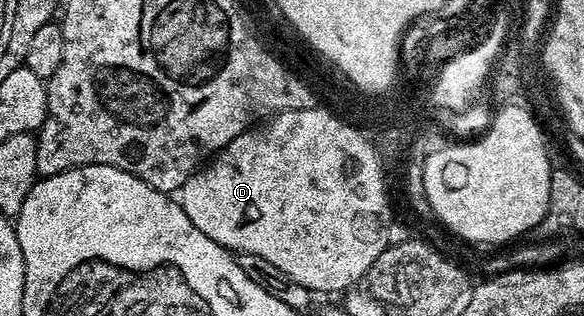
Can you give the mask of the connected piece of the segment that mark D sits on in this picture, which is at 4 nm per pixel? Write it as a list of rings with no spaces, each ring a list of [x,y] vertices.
[[[316,106],[309,109],[301,109],[296,112],[280,112],[268,119],[262,126],[252,126],[246,132],[242,132],[233,142],[226,144],[221,151],[216,152],[206,164],[200,167],[198,172],[190,176],[183,183],[183,187],[177,193],[179,205],[185,210],[189,222],[205,234],[205,238],[213,238],[232,254],[244,252],[245,254],[257,254],[265,258],[265,262],[273,262],[281,274],[293,278],[301,286],[305,286],[312,294],[319,292],[340,292],[346,293],[354,289],[355,284],[366,277],[367,272],[377,262],[379,255],[389,246],[387,240],[387,228],[393,221],[391,215],[391,200],[387,197],[387,180],[375,164],[374,156],[370,152],[361,153],[355,139],[348,137],[345,130],[341,130],[337,118],[326,107]]]

